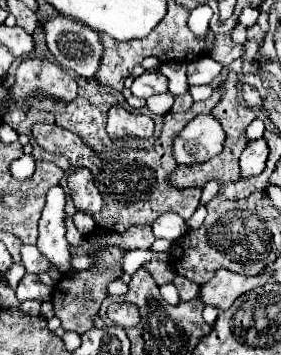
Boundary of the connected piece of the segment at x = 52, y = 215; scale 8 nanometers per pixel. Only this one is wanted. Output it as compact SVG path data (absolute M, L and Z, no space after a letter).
M55 185L47 193L47 203L39 221L37 247L65 275L65 273L75 273L77 269L71 267L69 243L65 239L65 225L63 225L63 217L65 217L63 207L65 207L65 193L59 185Z

